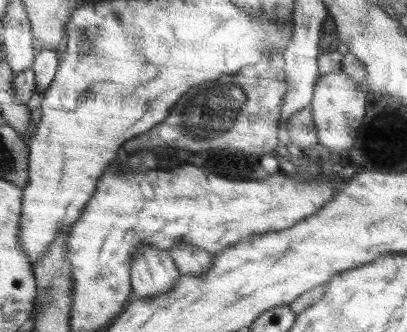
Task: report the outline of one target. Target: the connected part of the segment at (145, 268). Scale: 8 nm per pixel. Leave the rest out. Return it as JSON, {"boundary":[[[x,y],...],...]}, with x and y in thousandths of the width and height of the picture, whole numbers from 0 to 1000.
{"boundary":[[[349,741],[322,777],[322,877],[332,901],[410,886],[442,834],[415,759]]]}

